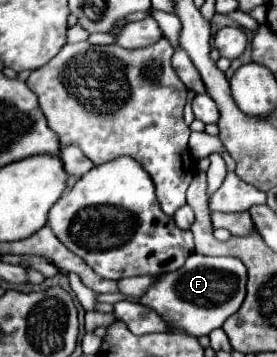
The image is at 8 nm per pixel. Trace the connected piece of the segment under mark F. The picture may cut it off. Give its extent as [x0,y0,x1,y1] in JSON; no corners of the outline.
[139,253,247,337]

